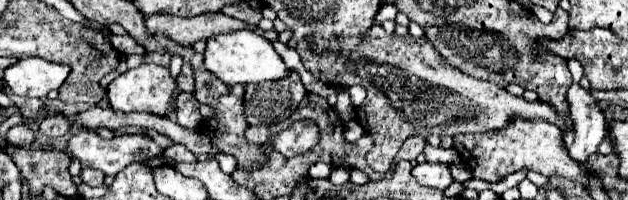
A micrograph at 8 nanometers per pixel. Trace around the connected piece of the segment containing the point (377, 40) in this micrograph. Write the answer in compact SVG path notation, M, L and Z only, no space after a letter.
M374 24L350 56L312 54L306 42L298 42L296 52L300 54L304 68L314 78L328 82L334 88L348 88L352 84L366 88L368 96L358 108L358 122L362 124L366 136L370 136L374 142L366 154L366 164L380 174L390 170L400 146L408 136L428 138L430 134L438 134L454 138L470 132L494 132L504 128L504 124L514 118L548 120L560 130L572 130L572 126L568 126L552 104L542 100L526 102L524 98L512 96L492 82L476 80L458 72L424 36L394 36L386 34L382 26Z

